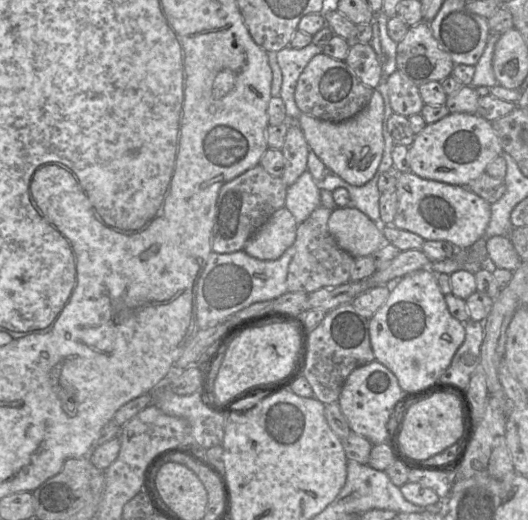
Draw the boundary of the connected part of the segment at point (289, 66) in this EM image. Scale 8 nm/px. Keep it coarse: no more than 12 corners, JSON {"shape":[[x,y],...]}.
{"shape":[[310,43],[276,53],[283,75],[280,95],[287,122],[301,115],[295,102],[297,81],[323,48]]}

